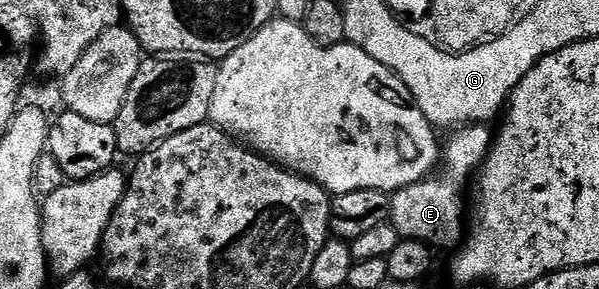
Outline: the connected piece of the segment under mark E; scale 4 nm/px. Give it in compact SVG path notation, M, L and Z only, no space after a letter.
M464 125L459 129L453 130L451 132L452 140L449 141L448 147L443 148L442 151L442 162L439 164L438 170L429 175L426 179L419 179L416 183L411 183L409 187L401 187L399 191L395 192L391 196L392 200L392 214L390 216L390 221L395 224L396 228L400 230L401 236L406 239L423 239L425 241L431 241L433 244L439 245L439 243L456 243L459 244L461 240L465 238L466 227L464 231L464 194L468 191L468 178L475 176L479 172L480 168L484 165L484 158L488 156L489 151L492 149L492 144L494 142L494 131L493 128L488 128L488 125Z

